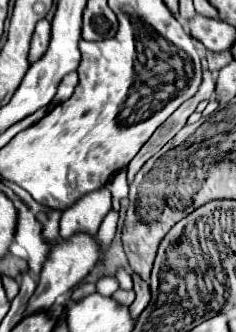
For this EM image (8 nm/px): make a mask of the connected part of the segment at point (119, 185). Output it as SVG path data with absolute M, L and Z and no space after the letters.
M122 168L114 172L106 184L112 194L112 207L120 210L120 200L128 196L129 186L127 184L127 168Z

